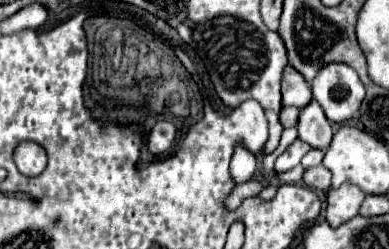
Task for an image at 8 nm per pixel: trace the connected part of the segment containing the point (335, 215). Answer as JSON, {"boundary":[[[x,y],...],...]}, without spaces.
{"boundary":[[[342,184],[340,188],[328,190],[326,220],[334,226],[350,220],[352,216],[358,214],[364,196],[366,194],[360,188],[354,188],[352,184]]]}

